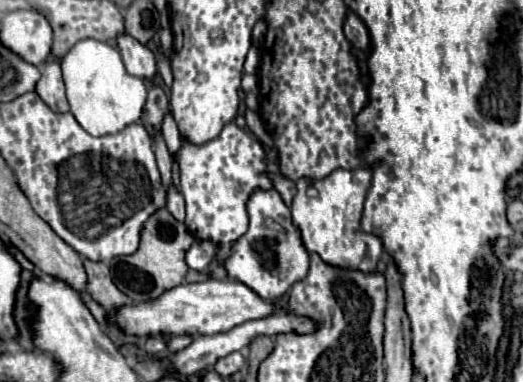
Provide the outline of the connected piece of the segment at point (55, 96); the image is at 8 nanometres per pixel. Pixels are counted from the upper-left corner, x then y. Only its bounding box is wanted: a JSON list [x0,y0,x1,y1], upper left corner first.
[36,59,68,113]

